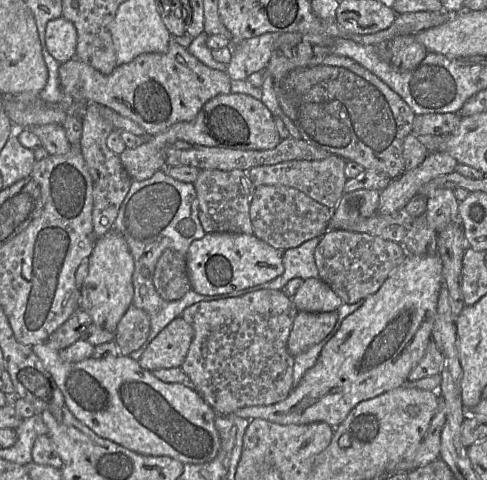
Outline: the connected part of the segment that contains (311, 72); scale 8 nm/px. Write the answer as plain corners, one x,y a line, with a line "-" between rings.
335,53
317,55
311,58
298,58
296,56
293,58
286,58
283,55
274,55
270,58
267,67
267,75
271,77
272,89
281,108
281,117
279,118
282,119
285,126
287,126
288,123
293,123
298,129
302,140
319,149
329,152
331,155
339,156
346,161
356,162
365,170
373,170
384,174
391,180
399,178
406,172
403,161
403,143
405,138
413,132
415,114
406,102
380,78
351,58
340,56

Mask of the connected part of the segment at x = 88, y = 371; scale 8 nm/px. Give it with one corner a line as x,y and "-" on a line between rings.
47,341
32,346
44,368
61,390
66,407
73,416
99,437
111,440
135,453
146,456
168,456
183,464
203,464
212,461
220,450
220,436
215,428
216,411
194,389
180,383
166,383
129,356
67,362

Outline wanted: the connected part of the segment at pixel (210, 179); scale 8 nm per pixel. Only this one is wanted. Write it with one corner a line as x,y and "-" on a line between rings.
200,170
193,184
197,194
198,217
206,233
253,234
249,210
255,186
245,171

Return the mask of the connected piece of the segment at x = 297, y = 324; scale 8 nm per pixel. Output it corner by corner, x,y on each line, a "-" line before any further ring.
337,311
298,312
287,340
290,355
296,357
309,347
320,343
334,329
337,319

